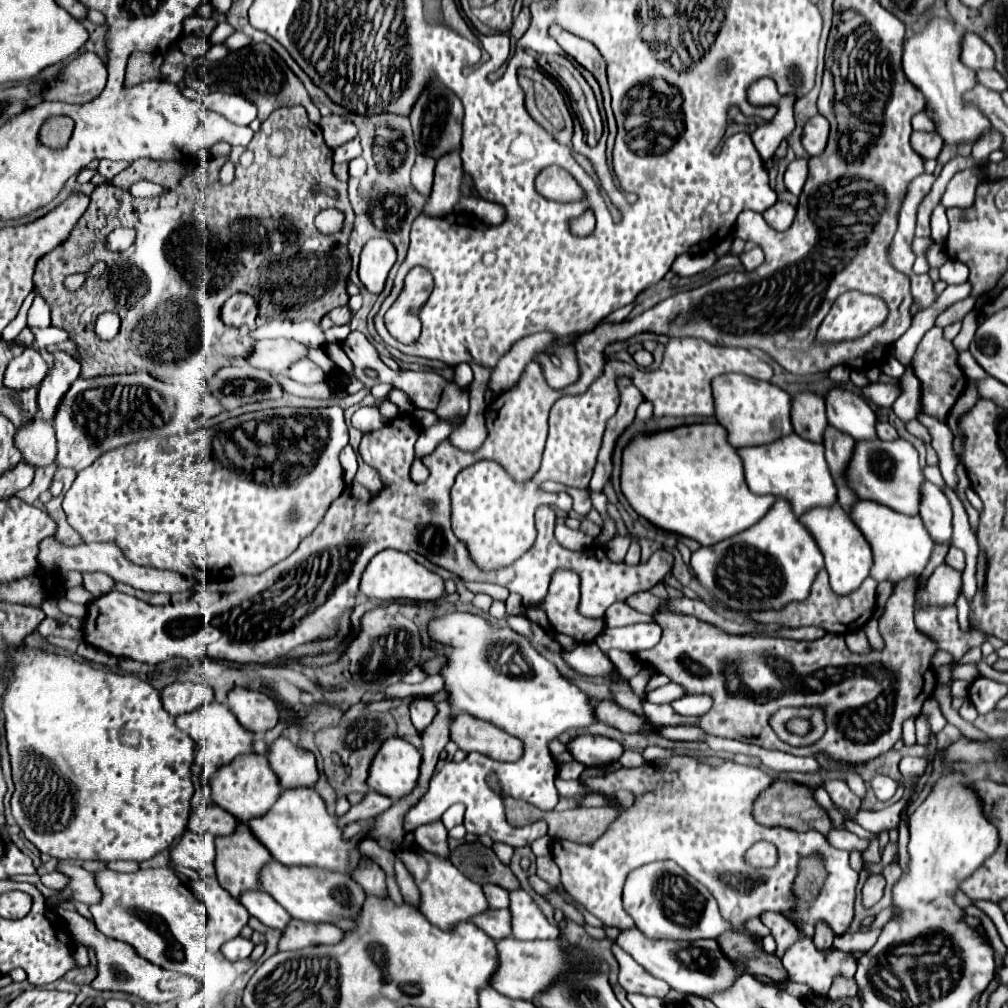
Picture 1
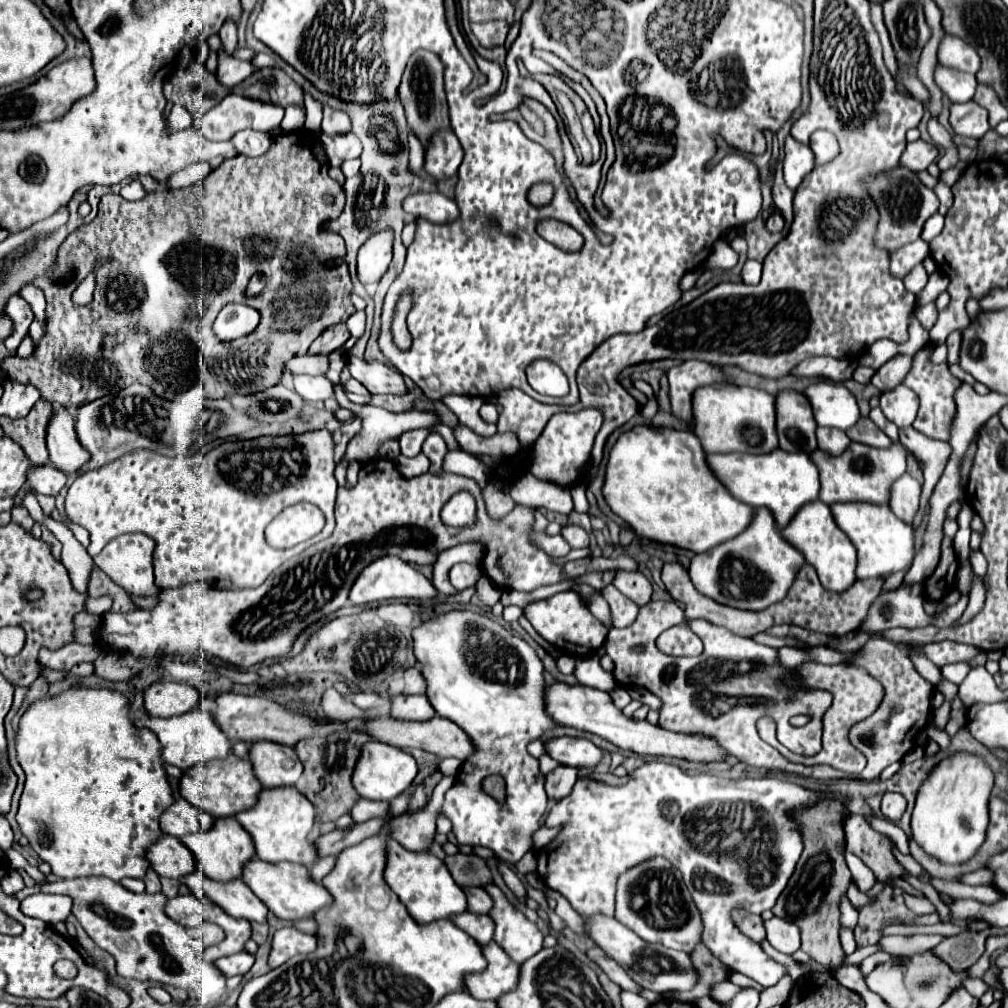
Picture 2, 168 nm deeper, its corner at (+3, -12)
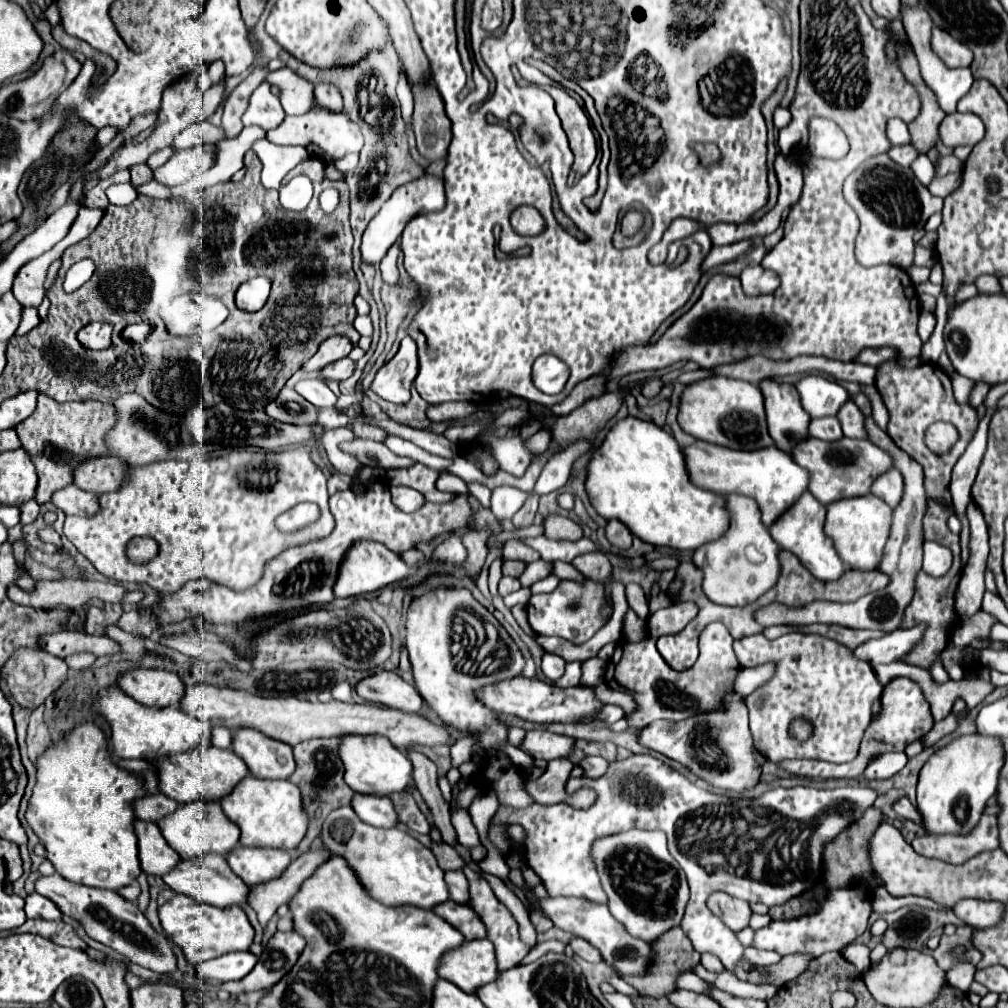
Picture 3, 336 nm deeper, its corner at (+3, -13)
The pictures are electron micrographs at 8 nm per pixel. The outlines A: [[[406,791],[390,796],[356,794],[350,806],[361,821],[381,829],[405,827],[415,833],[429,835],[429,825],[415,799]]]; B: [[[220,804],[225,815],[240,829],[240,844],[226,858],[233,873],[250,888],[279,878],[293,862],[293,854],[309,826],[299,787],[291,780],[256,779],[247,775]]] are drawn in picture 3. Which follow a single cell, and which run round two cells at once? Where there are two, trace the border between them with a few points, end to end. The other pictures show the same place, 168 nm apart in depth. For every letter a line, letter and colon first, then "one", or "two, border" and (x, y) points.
A: two, border (389, 796), (388, 798), (398, 814), (400, 824)
B: two, border (240, 844), (276, 848), (293, 853)

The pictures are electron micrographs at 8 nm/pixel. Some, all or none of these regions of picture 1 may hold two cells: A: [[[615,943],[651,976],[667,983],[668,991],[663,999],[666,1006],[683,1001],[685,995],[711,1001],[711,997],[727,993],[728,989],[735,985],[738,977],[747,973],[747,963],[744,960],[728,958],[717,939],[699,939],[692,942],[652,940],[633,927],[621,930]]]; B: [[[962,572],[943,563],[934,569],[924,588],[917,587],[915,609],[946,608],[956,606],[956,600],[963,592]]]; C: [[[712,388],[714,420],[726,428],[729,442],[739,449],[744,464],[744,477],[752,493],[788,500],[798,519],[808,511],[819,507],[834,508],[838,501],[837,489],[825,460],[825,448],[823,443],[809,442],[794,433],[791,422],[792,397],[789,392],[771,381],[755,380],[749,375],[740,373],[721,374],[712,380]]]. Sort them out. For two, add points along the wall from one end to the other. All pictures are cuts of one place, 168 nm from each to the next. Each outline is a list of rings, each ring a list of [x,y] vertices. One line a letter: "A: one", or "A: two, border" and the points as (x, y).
A: one
B: one
C: two, border (793, 433), (777, 437), (766, 444), (744, 446), (739, 449)

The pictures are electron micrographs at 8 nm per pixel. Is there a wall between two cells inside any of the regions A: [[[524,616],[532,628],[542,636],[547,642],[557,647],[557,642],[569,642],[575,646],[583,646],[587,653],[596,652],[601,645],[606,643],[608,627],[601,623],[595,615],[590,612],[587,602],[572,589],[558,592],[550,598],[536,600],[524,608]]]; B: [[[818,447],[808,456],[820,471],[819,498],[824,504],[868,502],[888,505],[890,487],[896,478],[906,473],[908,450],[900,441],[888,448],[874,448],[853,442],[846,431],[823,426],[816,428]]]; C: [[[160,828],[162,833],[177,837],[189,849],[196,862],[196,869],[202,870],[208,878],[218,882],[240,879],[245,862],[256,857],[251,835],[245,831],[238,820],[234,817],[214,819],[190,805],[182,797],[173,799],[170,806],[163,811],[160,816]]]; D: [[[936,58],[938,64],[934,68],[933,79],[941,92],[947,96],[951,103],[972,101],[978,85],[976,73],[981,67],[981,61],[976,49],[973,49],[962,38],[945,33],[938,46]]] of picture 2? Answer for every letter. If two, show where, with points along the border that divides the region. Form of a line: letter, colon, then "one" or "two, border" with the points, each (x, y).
A: one
B: two, border (851, 441), (837, 455), (818, 448)
C: two, border (214, 819), (208, 829), (190, 831), (177, 838)
D: two, border (938, 64), (941, 63), (975, 75)

